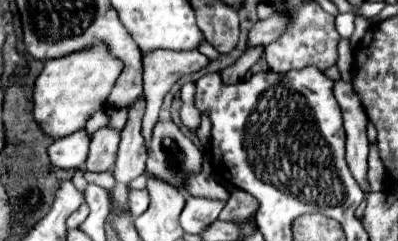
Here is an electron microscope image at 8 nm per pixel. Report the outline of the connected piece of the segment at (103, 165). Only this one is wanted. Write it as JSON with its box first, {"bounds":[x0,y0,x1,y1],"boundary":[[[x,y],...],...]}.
{"bounds":[85,126,121,172],"boundary":[[[103,126],[93,134],[89,158],[85,162],[85,168],[91,172],[111,172],[115,164],[115,154],[119,146],[121,130],[113,126]]]}

